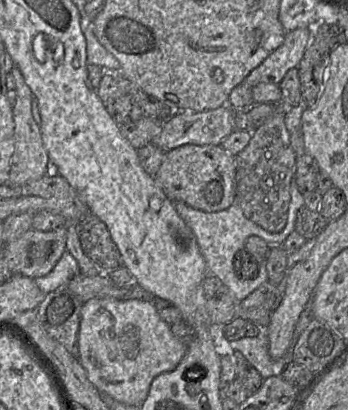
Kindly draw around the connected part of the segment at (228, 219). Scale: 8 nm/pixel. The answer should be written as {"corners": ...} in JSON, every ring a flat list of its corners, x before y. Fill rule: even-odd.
{"corners":[[295,178,290,182,290,203,286,226,279,233,270,233,262,227,246,218,238,202,235,201,230,207,221,211,205,212,195,209,183,202,174,202,179,216,185,221,196,236,201,254,203,255,208,273,218,277,232,292,235,299,240,302,256,290,264,282,268,281,266,261,259,263,258,274,254,279,242,279,234,270,234,258,244,251,245,241,250,236,262,238,270,246,282,246,288,235,295,230,296,216,304,206,304,195,298,190]]}

